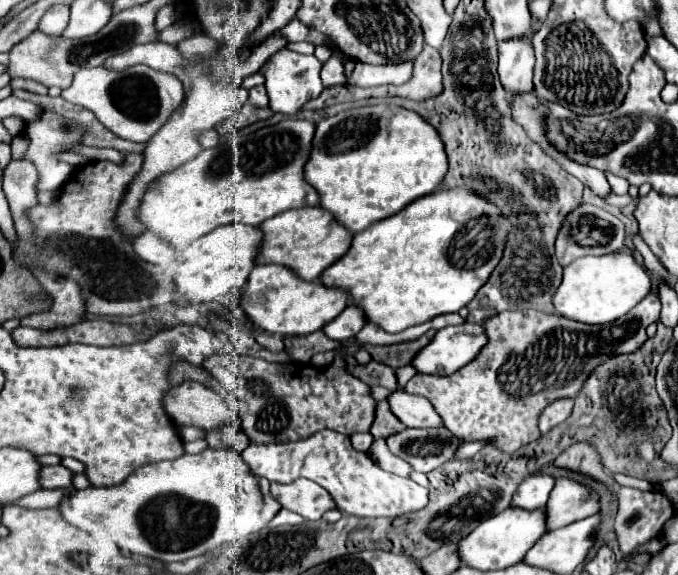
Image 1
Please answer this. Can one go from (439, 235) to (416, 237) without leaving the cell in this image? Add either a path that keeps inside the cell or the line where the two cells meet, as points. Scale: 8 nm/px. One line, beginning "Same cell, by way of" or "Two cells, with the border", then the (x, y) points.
Same cell, by way of (427, 238)

